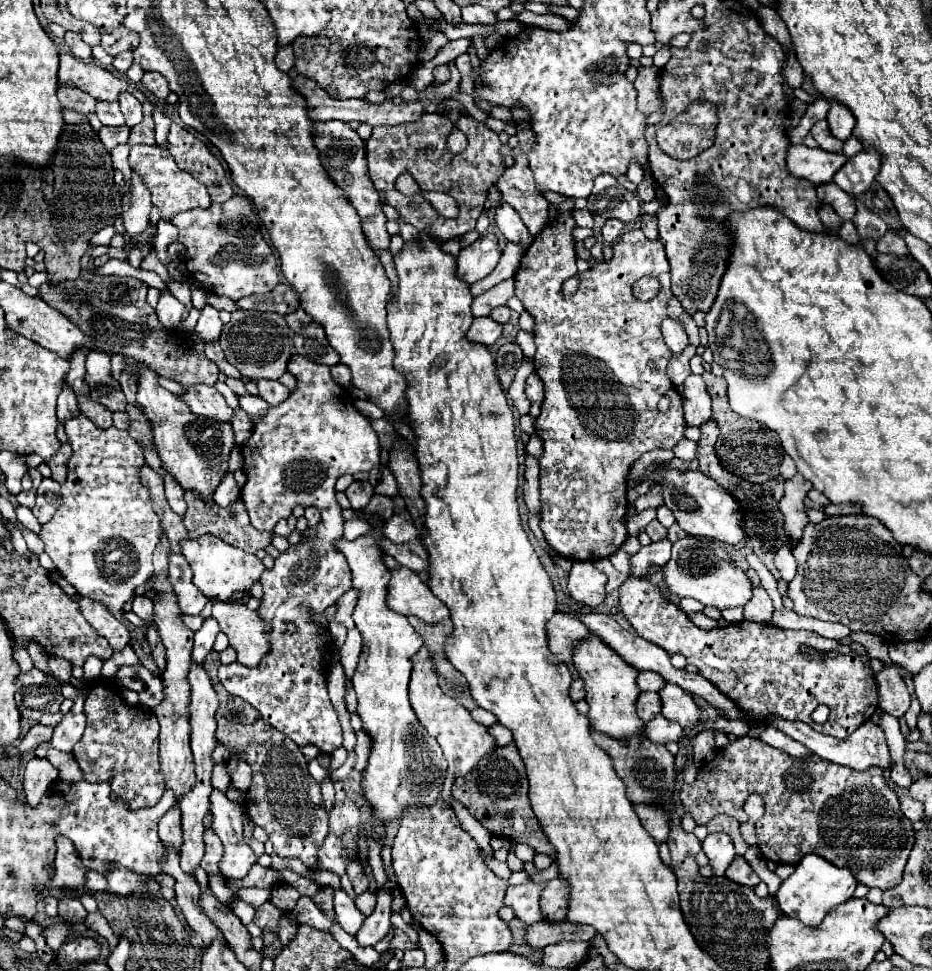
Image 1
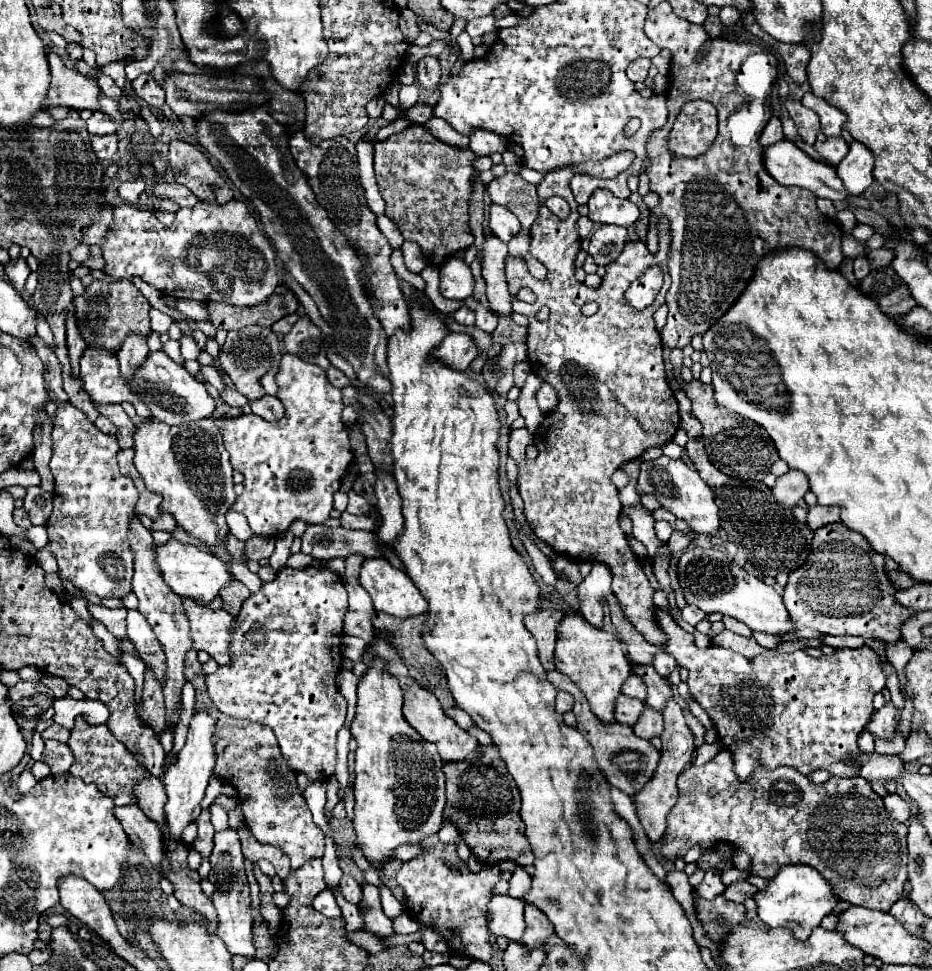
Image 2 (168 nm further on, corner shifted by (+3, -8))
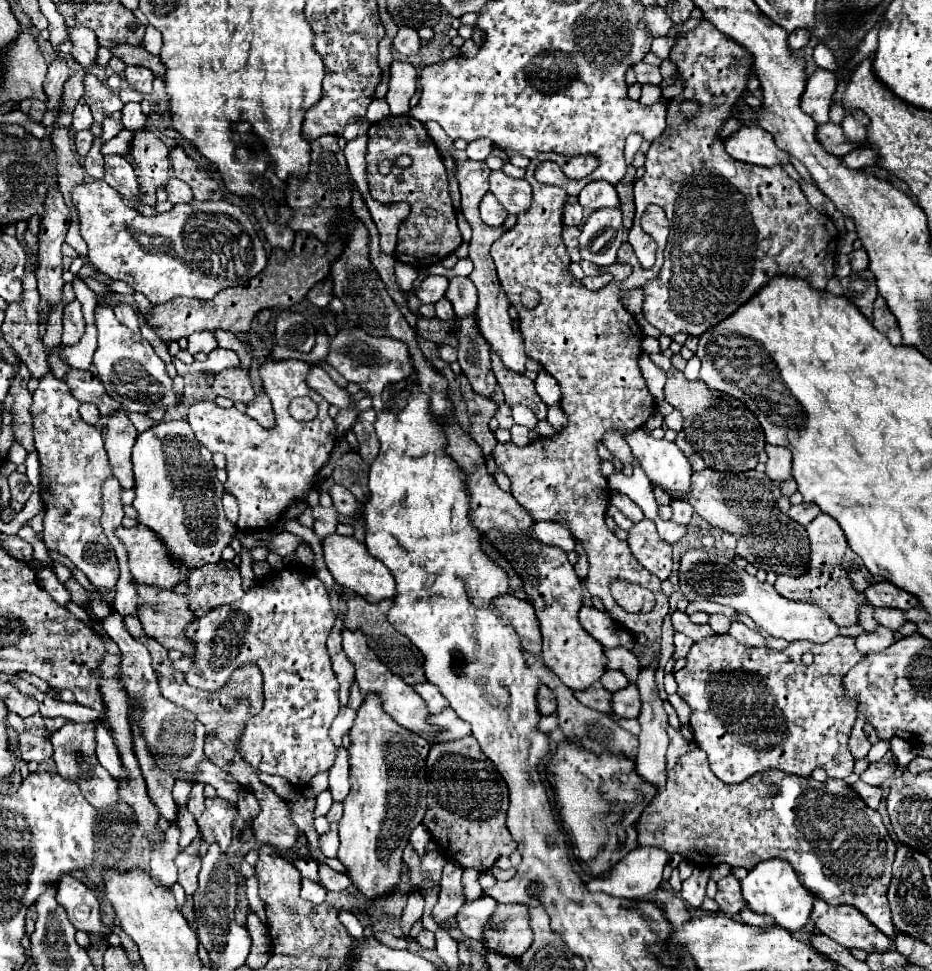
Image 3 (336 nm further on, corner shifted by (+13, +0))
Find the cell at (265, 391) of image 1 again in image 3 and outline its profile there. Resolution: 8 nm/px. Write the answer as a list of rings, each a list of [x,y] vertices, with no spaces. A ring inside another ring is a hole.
[[[258,394],[256,402],[248,406],[246,414],[248,414],[250,418],[254,418],[260,426],[264,426],[264,428],[274,428],[274,422],[276,422],[276,420],[274,420],[274,410],[272,410],[270,400],[268,400],[266,394]]]

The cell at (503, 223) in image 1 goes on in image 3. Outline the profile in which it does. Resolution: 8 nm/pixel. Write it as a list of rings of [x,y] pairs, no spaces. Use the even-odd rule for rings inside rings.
[[[488,192],[488,194],[482,198],[482,202],[480,202],[480,216],[482,216],[482,220],[484,220],[488,226],[502,226],[504,220],[506,220],[506,216],[508,216],[508,212],[506,212],[506,208],[494,198],[494,194]]]

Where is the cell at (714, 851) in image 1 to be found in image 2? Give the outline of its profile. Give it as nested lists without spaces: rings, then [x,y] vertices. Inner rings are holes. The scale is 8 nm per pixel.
[[[708,868],[706,870],[706,878],[702,880],[702,884],[696,888],[696,892],[706,898],[706,900],[712,900],[714,896],[722,894],[724,892],[724,884],[722,884],[722,870],[720,868]]]

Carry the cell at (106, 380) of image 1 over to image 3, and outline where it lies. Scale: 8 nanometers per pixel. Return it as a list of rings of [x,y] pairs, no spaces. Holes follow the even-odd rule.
[[[74,298],[64,306],[64,334],[62,334],[62,344],[72,346],[78,344],[78,340],[84,334],[84,318],[82,318],[82,306]]]

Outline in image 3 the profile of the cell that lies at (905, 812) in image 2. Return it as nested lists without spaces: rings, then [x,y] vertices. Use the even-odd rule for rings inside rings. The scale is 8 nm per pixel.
[[[858,780],[856,784],[852,784],[854,786],[854,792],[870,806],[870,808],[878,808],[878,804],[880,804],[880,800],[882,800],[882,790],[880,788],[876,788],[876,786],[870,786],[870,784],[866,784],[866,782],[862,782],[862,780]]]

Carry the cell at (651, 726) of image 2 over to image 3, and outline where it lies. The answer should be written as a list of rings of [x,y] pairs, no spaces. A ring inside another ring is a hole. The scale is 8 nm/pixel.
[[[628,684],[626,688],[612,694],[612,710],[622,718],[638,718],[640,698],[634,684]]]

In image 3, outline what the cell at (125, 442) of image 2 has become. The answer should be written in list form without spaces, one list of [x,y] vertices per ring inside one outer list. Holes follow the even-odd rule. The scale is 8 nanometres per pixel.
[[[68,370],[66,376],[62,378],[70,388],[76,400],[80,402],[92,402],[98,406],[100,414],[110,414],[112,410],[118,410],[118,402],[114,402],[114,398],[110,398],[102,386],[102,382],[98,382],[98,378],[94,376],[94,372],[84,372],[84,370]]]

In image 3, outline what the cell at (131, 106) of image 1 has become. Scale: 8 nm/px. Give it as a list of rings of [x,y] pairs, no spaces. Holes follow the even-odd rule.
[[[68,26],[68,40],[72,42],[72,56],[82,68],[90,68],[96,64],[96,34],[90,28]]]

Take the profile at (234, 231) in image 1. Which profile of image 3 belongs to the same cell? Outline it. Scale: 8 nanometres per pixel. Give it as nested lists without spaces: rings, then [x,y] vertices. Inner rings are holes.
[[[88,180],[74,186],[72,204],[78,214],[80,236],[88,244],[90,264],[110,278],[124,280],[134,290],[142,292],[152,304],[168,302],[170,298],[178,298],[178,296],[212,300],[224,288],[240,286],[242,282],[248,282],[250,278],[260,274],[268,262],[268,256],[262,248],[262,242],[258,238],[254,224],[242,212],[240,206],[234,206],[228,200],[218,200],[218,202],[192,200],[190,204],[176,204],[166,214],[148,218],[124,206],[122,196],[114,188],[110,188],[104,180]],[[110,210],[114,210],[116,216],[120,210],[120,216],[122,216],[120,220],[114,218],[114,226],[110,222]]]

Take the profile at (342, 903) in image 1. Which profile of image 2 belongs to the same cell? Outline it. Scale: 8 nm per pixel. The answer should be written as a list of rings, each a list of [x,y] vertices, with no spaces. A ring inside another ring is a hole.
[[[322,890],[322,892],[314,898],[312,906],[314,906],[316,912],[324,914],[326,918],[342,918],[340,906],[336,904],[336,898],[334,898],[334,894],[332,894],[330,890]]]

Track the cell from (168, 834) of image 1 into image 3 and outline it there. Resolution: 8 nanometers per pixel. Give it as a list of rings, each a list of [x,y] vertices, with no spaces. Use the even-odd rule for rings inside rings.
[[[94,720],[94,728],[96,728],[96,758],[98,758],[98,762],[114,778],[122,778],[126,772],[122,770],[122,762],[118,760],[118,750],[114,750],[114,740],[110,738],[106,724],[102,720]]]

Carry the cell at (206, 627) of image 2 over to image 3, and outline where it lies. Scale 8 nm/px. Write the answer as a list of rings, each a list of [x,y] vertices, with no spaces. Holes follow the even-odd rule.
[[[138,586],[136,592],[138,592],[138,618],[142,622],[144,634],[148,638],[154,638],[156,642],[160,642],[168,650],[174,648],[174,650],[180,650],[186,656],[194,654],[194,646],[190,646],[182,638],[182,630],[194,620],[192,610],[186,606],[186,596],[176,594],[172,590],[160,590],[160,588],[154,588],[154,586]]]

